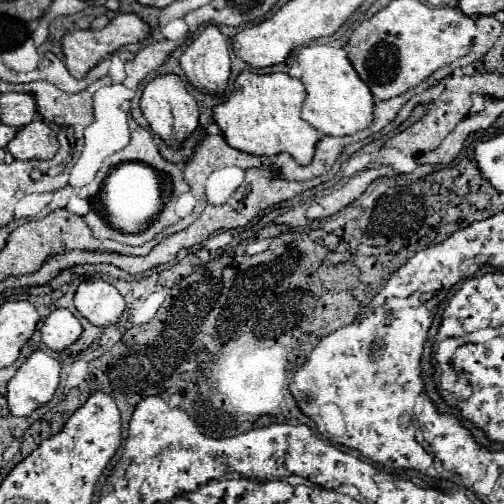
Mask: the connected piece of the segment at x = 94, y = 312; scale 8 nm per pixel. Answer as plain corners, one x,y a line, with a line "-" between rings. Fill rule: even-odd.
102,278
82,282
74,294
76,310
96,326
114,324
124,312
124,298

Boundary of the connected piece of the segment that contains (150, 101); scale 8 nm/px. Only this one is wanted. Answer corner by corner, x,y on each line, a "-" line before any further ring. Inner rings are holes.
158,74
154,80
150,80
142,92
140,110
142,110
144,118
148,120
150,128
160,138
164,138
166,144
170,144
174,148
180,146
174,142
182,142
198,126
198,104
194,100
194,96
188,92
188,82
176,74

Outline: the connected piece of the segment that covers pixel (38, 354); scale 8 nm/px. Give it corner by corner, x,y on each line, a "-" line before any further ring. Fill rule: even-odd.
34,350
8,382
8,408
14,416
30,416
56,392
60,364
42,350

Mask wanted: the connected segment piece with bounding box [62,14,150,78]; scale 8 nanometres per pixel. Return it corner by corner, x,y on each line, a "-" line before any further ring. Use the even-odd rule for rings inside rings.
118,14
106,28
102,30
72,30
66,32
62,38
62,50
64,50
64,62
68,66
68,72
74,78
84,78
84,74
96,66
96,62
100,62
102,56
112,54
114,50
118,50
124,44
134,44
138,40
142,40
148,34
148,24
144,24
136,14

